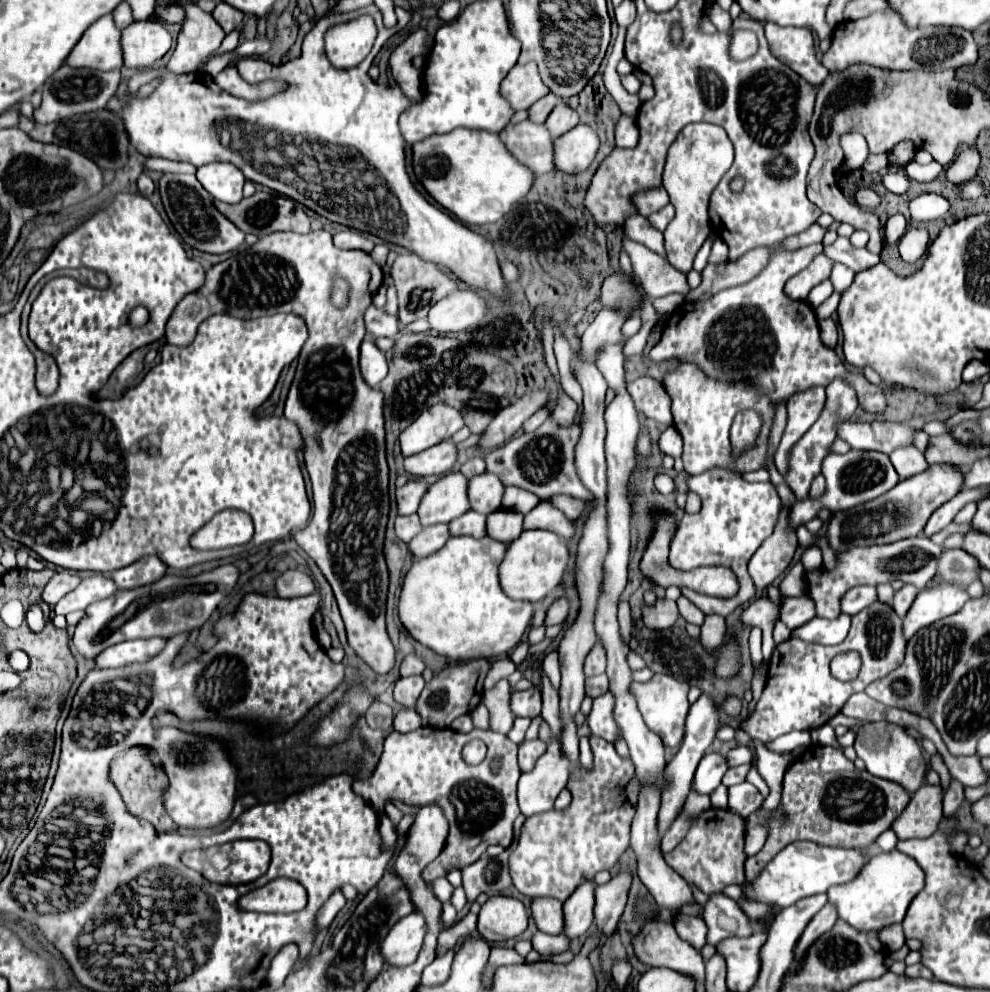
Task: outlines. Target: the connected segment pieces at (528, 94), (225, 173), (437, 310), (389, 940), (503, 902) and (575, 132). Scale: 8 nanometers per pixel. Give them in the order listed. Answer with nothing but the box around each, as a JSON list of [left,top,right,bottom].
[[500,62,548,110],[196,162,244,202],[428,288,486,332],[382,912,426,968],[478,896,528,942],[554,124,600,174]]

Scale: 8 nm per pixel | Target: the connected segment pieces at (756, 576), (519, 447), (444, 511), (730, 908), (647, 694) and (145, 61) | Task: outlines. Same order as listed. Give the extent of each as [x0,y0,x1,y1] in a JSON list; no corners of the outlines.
[[748,504,798,590],[484,418,592,500],[418,472,470,528],[704,894,754,944],[632,674,690,746],[122,22,172,68]]

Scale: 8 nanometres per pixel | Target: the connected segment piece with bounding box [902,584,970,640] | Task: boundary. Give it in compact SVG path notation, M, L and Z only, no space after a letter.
M958 584L930 586L918 592L910 612L902 620L902 634L910 640L920 628L934 624L946 616L956 614L970 596Z

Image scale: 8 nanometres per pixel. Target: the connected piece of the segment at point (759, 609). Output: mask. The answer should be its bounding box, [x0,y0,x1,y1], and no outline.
[742,596,776,662]

